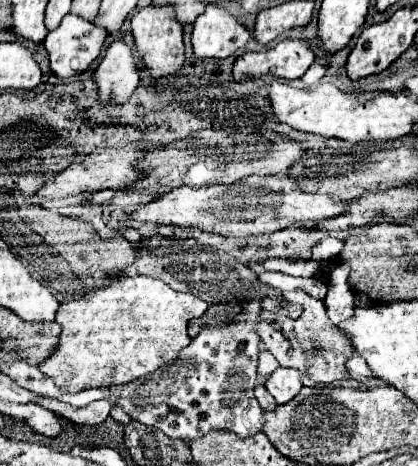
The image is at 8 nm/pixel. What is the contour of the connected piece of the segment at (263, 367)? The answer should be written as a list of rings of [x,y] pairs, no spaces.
[[[261,349],[261,353],[259,353],[259,375],[269,375],[277,367],[279,367],[279,363],[273,357],[273,353],[269,349]]]

